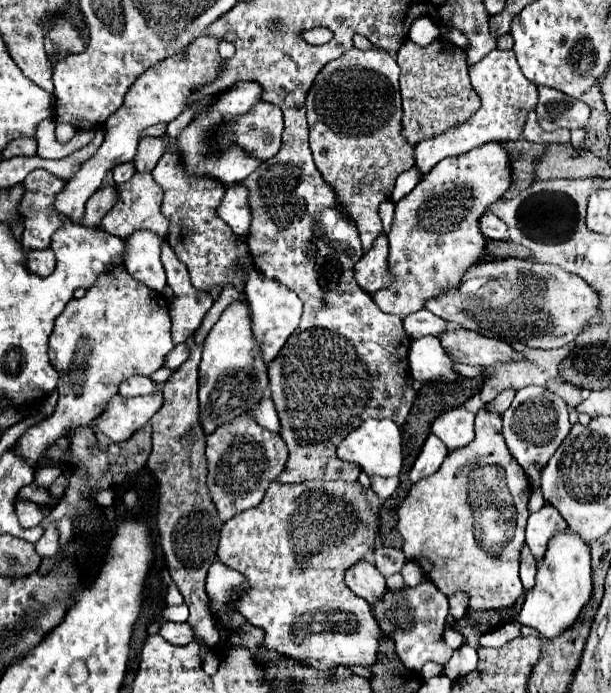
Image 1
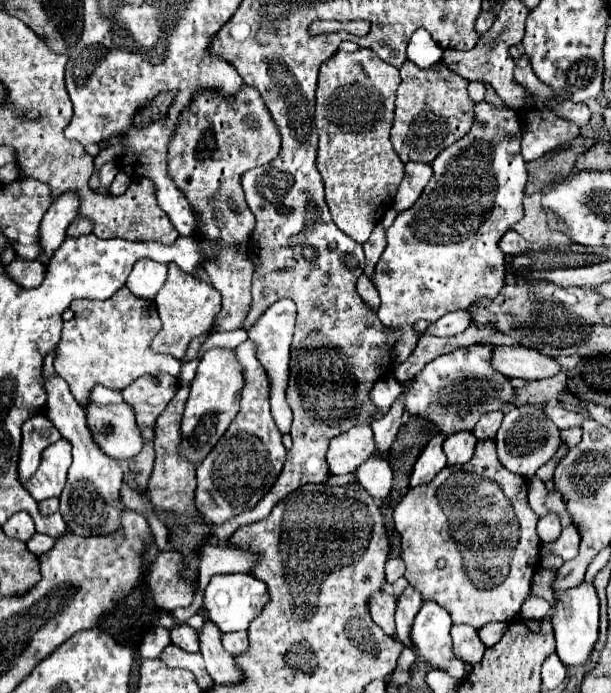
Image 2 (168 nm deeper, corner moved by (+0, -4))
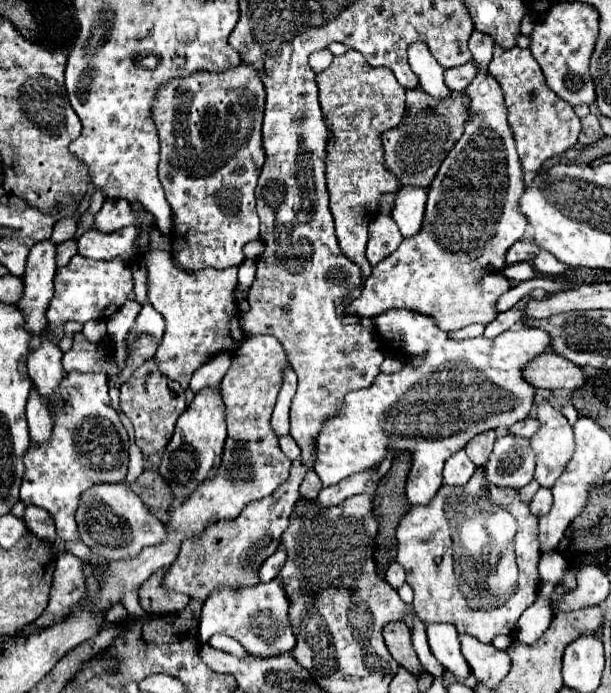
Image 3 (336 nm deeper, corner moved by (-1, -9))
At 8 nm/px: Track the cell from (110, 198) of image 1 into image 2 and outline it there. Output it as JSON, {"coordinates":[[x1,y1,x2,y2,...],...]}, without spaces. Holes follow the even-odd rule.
{"coordinates":[[76,217,76,219,70,223,70,227,68,227,66,233,68,233,70,237,88,235,88,233,92,233,92,221,88,221,86,217]]}

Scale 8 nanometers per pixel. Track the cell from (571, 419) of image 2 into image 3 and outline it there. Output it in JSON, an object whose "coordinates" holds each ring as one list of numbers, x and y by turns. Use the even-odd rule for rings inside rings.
{"coordinates":[[527,416,525,420,513,424,511,428,505,430,505,434,511,434,511,436,519,436,519,438,531,438,533,434,537,432,537,420,533,416]]}

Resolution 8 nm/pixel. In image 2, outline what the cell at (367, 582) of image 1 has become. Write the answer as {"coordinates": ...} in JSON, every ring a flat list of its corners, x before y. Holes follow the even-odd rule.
{"coordinates":[[386,591,376,593,376,597,372,597,372,601,368,601,368,609,370,615,374,619,376,625,380,625,384,629,384,633,394,635,394,611,396,611,396,601,394,597,390,597]]}

